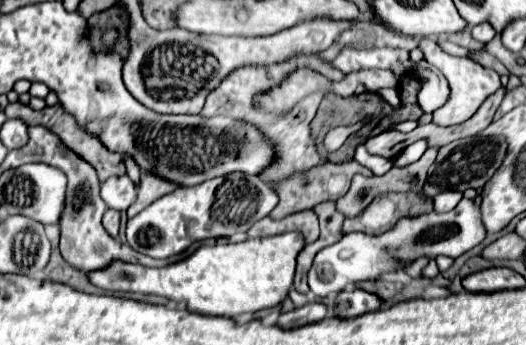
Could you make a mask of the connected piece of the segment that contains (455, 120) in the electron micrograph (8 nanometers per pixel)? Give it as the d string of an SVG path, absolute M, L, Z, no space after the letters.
M419 38L419 50L423 52L425 60L435 66L449 82L449 100L437 108L433 112L433 122L439 124L439 126L453 126L453 124L461 124L465 118L473 116L473 112L477 112L477 108L483 104L483 100L493 94L497 88L501 88L501 82L499 82L499 74L495 70L489 70L489 68L483 68L481 64L473 62L471 58L457 58L457 56L451 56L447 52L443 52L435 40L431 38Z

